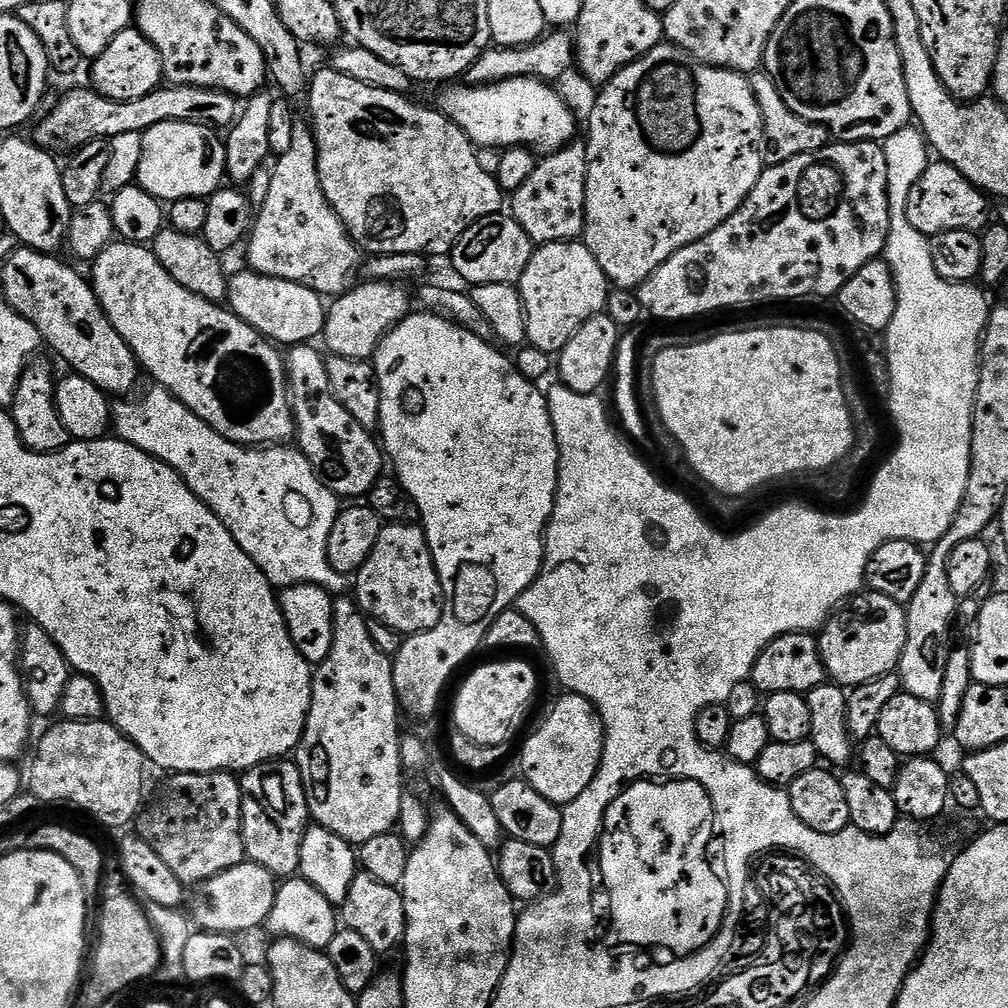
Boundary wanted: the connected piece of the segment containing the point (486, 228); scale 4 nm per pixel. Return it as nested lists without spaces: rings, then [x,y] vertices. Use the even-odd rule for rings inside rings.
[[[497,214],[482,218],[468,227],[453,246],[450,261],[452,260],[453,270],[468,286],[490,282],[519,285],[533,251],[534,245],[526,230],[522,230],[522,226],[518,226],[511,215]]]

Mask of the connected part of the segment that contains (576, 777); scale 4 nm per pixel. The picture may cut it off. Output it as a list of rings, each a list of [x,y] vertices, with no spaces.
[[[564,694],[548,712],[540,729],[529,738],[520,752],[523,779],[528,781],[542,798],[558,805],[574,802],[594,778],[604,753],[604,723],[594,705],[585,696]]]

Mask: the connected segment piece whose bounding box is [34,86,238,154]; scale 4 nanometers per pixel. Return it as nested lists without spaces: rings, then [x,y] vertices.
[[[161,86],[146,98],[118,102],[92,91],[91,87],[72,88],[52,108],[52,113],[36,128],[34,142],[53,154],[71,154],[91,140],[111,140],[118,134],[143,134],[158,122],[190,122],[207,124],[217,130],[227,129],[238,119],[238,100],[229,92],[198,86]]]

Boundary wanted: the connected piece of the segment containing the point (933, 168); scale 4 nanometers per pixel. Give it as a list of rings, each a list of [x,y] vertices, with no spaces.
[[[943,162],[929,163],[928,168],[914,182],[914,190],[910,190],[910,202],[904,209],[910,218],[910,226],[929,238],[949,232],[950,230],[966,230],[979,233],[988,227],[989,197],[971,184],[962,173],[954,170],[954,166]]]

